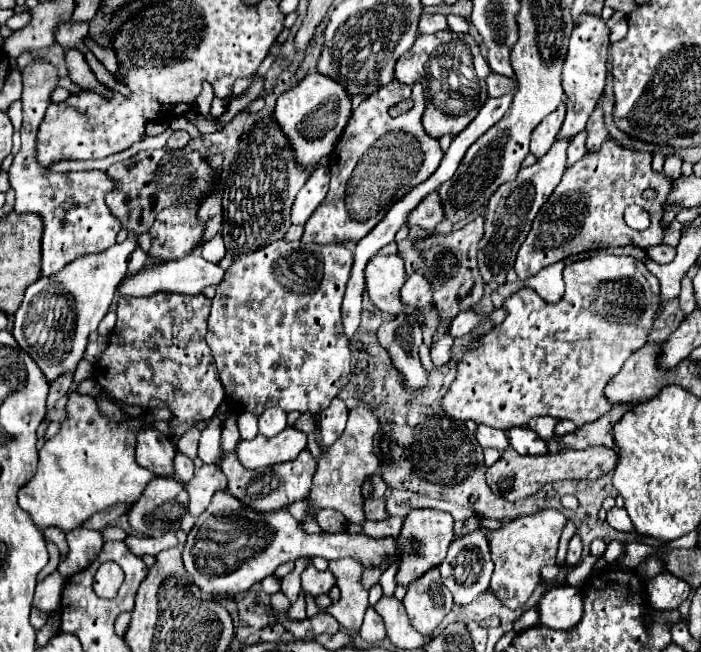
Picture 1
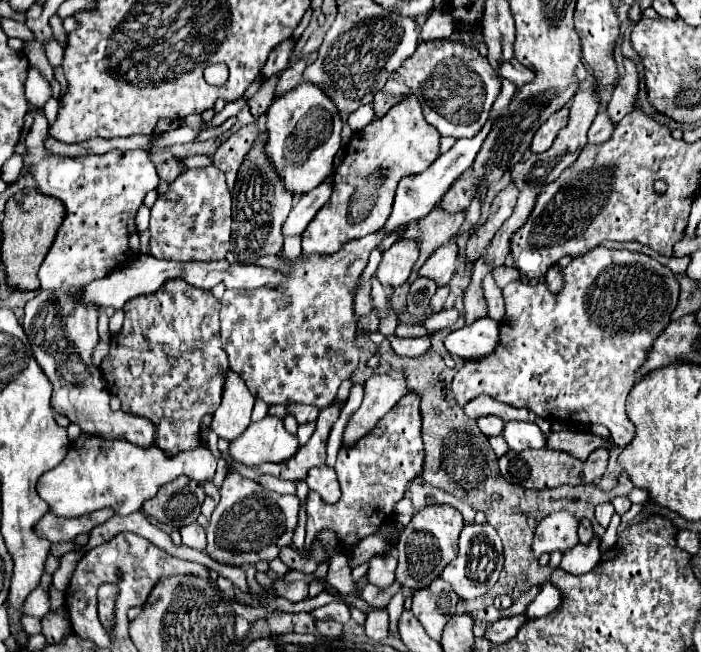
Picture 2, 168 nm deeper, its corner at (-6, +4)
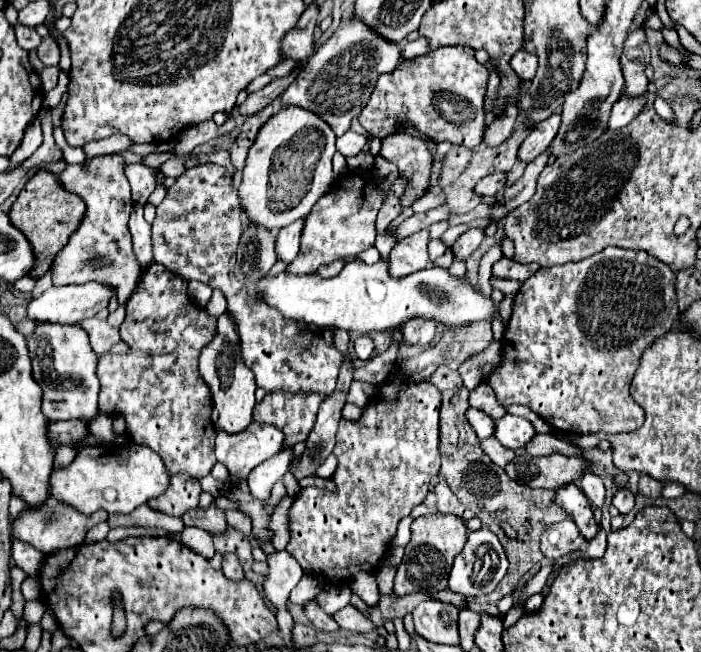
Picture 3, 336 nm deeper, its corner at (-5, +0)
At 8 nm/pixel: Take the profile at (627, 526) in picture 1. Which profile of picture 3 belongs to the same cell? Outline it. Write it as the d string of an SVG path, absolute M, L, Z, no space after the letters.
M618 488L612 498L612 504L620 510L620 514L628 514L634 508L634 494L628 488Z

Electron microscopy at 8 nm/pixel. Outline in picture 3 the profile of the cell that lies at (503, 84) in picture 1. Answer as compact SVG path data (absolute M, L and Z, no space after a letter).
M524 48L520 52L514 54L514 58L510 60L510 66L516 70L516 74L522 78L522 80L532 80L532 76L536 74L536 68L538 68L538 60L536 60L536 54L532 52L526 52Z

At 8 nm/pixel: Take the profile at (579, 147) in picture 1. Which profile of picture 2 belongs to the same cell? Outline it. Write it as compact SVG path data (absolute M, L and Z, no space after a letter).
M601 108L601 110L597 112L597 116L595 116L589 132L587 132L589 144L601 144L601 142L609 140L609 136L613 134L613 128L615 128L615 124L611 124L605 108Z

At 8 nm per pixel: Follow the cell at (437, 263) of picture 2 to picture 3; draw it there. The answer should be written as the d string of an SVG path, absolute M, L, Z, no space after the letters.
M470 228L470 230L466 230L458 240L456 240L456 244L452 246L452 250L454 250L454 258L462 258L462 260L466 260L480 244L482 244L482 240L486 238L486 234L484 234L484 228Z

